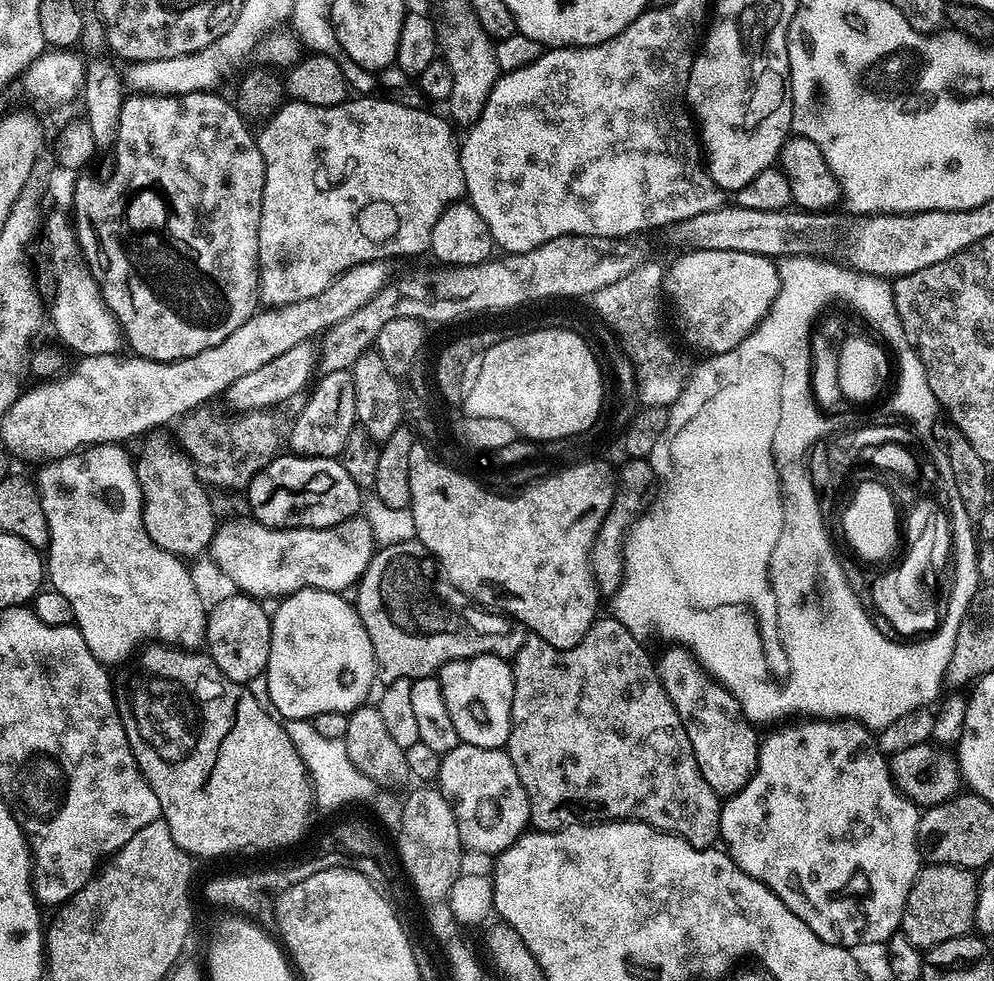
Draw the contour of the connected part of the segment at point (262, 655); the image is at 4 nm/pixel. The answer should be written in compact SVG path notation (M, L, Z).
M247 594L224 596L216 605L207 609L208 634L206 652L212 657L216 671L223 679L236 684L247 685L256 675L266 672L270 658L270 638L272 637L272 617L269 609L264 609L259 599Z

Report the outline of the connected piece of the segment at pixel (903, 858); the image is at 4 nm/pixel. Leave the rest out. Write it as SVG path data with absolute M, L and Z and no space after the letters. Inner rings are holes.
M816 718L811 722L792 722L772 731L776 730L768 737L763 737L756 773L750 778L750 782L746 782L741 792L723 801L720 809L720 840L723 847L743 872L778 894L778 898L782 898L782 902L786 902L786 906L790 906L790 910L794 910L794 914L798 914L798 918L802 918L802 922L806 922L806 926L810 926L810 930L814 930L814 934L818 934L822 942L840 944L849 950L856 950L859 944L883 945L897 935L910 886L914 886L916 875L922 867L920 848L916 844L921 809L897 792L896 784L892 781L892 772L888 769L889 757L881 752L877 737L863 724L843 718L835 722L828 718ZM851 880L852 896L843 896L840 891Z

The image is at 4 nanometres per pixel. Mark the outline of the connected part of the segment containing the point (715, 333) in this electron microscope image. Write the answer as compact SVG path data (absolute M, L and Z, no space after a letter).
M684 250L671 265L667 265L662 288L675 297L679 331L683 343L704 352L708 356L717 356L729 352L738 342L745 340L760 325L760 319L768 312L780 289L780 272L769 257L756 253L742 253L738 250Z

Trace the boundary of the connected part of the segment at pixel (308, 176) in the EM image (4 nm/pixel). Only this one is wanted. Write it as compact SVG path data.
M360 94L344 100L338 106L310 106L297 100L285 102L259 129L256 145L260 147L264 163L262 210L258 222L261 305L281 308L290 302L302 302L302 298L314 298L314 294L322 294L322 290L326 290L330 282L334 282L346 270L359 264L375 260L388 262L391 261L391 256L416 256L419 252L427 253L430 249L430 234L434 230L434 222L438 222L438 218L450 205L465 199L460 145L458 136L452 133L453 125L447 119L444 121L442 117L428 112L427 107L411 108L409 104L399 104L391 98L379 100L378 97L376 94Z

